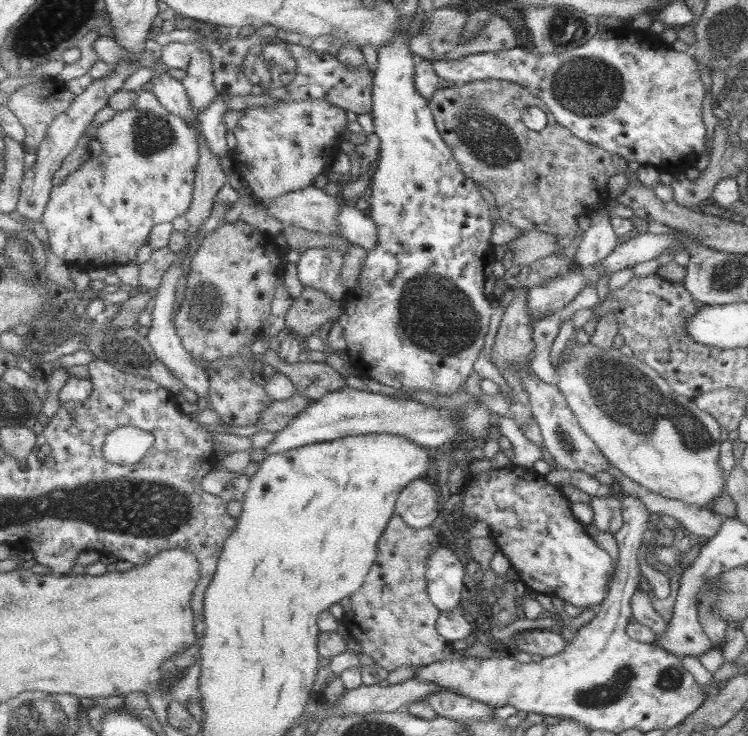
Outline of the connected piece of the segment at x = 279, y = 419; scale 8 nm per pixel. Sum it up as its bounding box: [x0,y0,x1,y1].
[257,392,313,432]

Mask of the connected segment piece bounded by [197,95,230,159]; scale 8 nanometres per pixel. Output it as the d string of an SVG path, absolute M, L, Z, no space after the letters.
M219 95L214 100L210 107L206 108L206 111L201 111L198 116L200 131L207 139L208 145L212 148L215 156L223 158L229 149L227 144L227 126L225 126L225 112L230 108L226 103L226 95Z

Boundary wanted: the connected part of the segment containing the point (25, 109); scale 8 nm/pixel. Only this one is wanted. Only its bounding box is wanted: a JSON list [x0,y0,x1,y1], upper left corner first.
[7,78,77,154]

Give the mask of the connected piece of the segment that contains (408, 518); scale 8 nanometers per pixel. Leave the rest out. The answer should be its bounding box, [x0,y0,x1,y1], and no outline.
[396,479,444,528]

